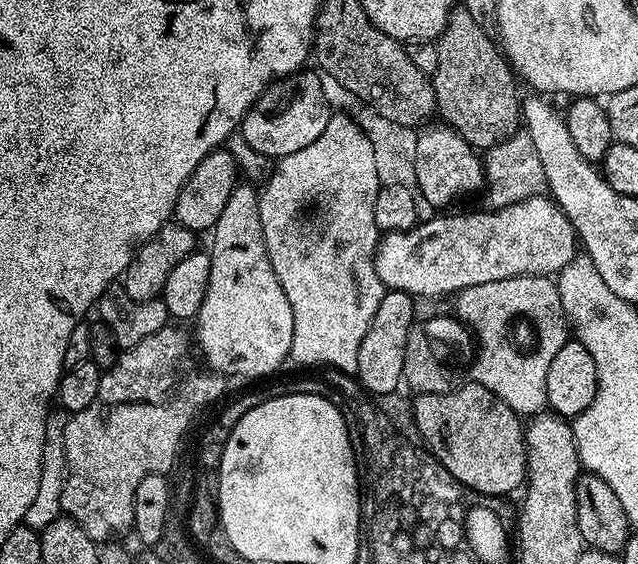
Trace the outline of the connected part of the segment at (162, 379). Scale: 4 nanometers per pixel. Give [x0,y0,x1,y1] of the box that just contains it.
[61,323,228,543]

